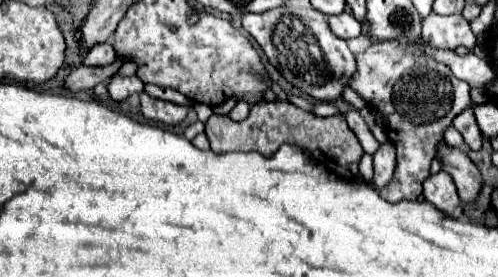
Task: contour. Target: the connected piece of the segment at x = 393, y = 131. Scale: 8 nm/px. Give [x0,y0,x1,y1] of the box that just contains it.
[348,41,472,203]

